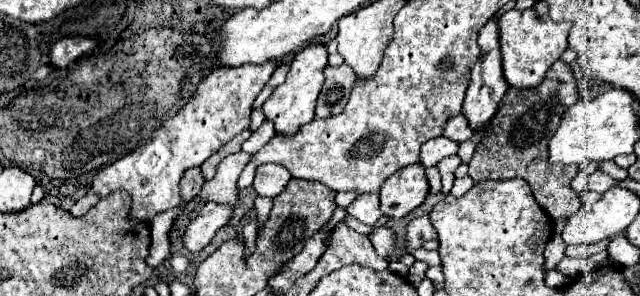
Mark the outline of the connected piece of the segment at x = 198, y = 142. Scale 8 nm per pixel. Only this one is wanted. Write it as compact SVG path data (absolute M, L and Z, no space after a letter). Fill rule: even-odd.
M268 61L262 65L240 65L240 67L222 67L214 69L196 89L196 95L182 107L182 111L166 121L160 129L156 129L154 137L148 145L132 151L120 161L104 167L96 177L88 193L78 199L70 207L70 215L80 217L92 205L96 205L102 197L110 195L116 189L124 189L132 197L132 207L128 213L128 221L144 221L150 223L154 215L168 211L180 205L178 183L186 169L202 165L210 155L214 155L222 145L226 145L232 137L250 127L252 103L268 83L270 75L276 69L276 61Z

